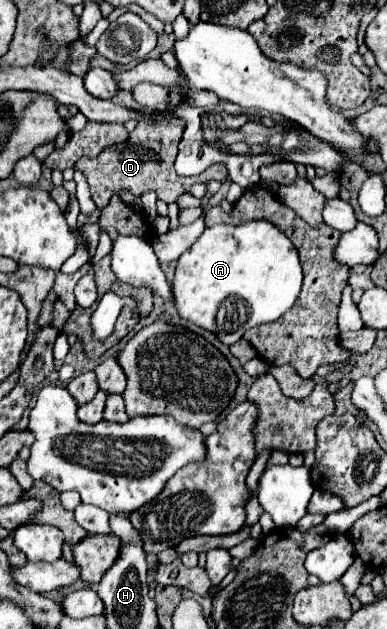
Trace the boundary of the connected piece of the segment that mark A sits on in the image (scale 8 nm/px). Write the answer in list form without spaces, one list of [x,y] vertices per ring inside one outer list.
[[[249,221],[247,225],[239,227],[213,225],[207,227],[179,257],[173,277],[173,305],[183,319],[215,333],[221,343],[233,345],[247,329],[261,323],[271,323],[289,311],[297,301],[301,285],[303,271],[299,265],[299,255],[295,253],[291,241],[287,241],[287,237],[283,237],[283,233],[279,233],[273,225],[267,225],[267,221]]]

